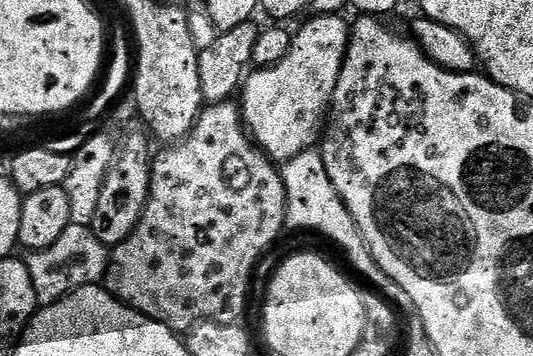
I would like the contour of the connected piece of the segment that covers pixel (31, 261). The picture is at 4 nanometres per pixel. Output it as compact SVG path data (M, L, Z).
M73 223L62 231L62 236L50 247L39 251L32 251L27 254L26 264L30 271L30 279L36 288L36 300L41 306L52 305L60 301L65 295L72 292L74 282L83 287L101 282L106 275L108 268L109 250L92 233L87 224L79 225Z

